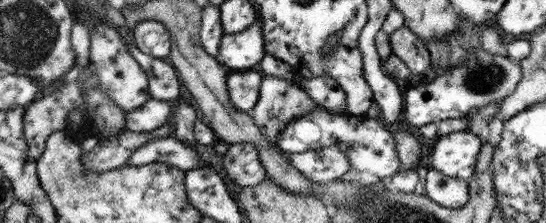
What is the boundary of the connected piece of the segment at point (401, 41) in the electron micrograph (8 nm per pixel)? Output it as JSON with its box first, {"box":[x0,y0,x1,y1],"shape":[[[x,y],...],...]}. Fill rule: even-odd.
{"box":[389,26,430,75],"shape":[[[406,26],[389,34],[392,54],[400,57],[414,75],[424,74],[430,68],[430,52],[417,35]]]}

